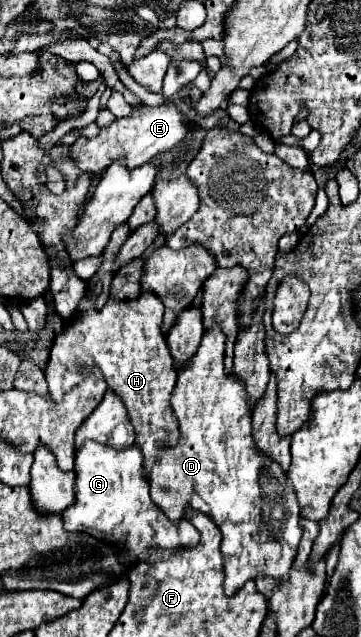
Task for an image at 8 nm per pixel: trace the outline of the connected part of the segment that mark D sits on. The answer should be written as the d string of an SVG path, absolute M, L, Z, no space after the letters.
M214 324L210 330L204 330L202 334L202 340L200 340L200 346L196 350L196 354L178 370L178 384L172 392L172 408L174 408L174 414L178 418L178 426L180 426L180 440L176 446L162 446L160 452L158 452L158 462L152 466L152 472L150 472L150 496L152 496L152 502L158 504L164 514L170 518L170 520L178 520L184 516L184 508L190 506L198 512L204 512L208 516L214 518L214 522L218 524L218 528L222 530L222 556L224 556L224 574L226 574L226 580L224 580L224 590L226 594L234 594L236 590L242 588L242 584L246 580L252 580L256 576L272 576L272 578L286 578L286 574L290 572L292 568L292 562L294 562L294 554L298 550L298 542L300 542L300 536L302 536L302 526L300 526L300 506L298 506L298 500L296 500L296 494L294 490L290 488L288 484L288 476L286 472L282 470L282 466L272 460L270 456L266 456L254 442L252 438L252 410L250 410L250 402L248 402L248 394L246 394L246 386L244 386L244 380L240 376L236 376L234 372L226 374L224 370L224 350L226 350L226 334L222 332L220 324Z

